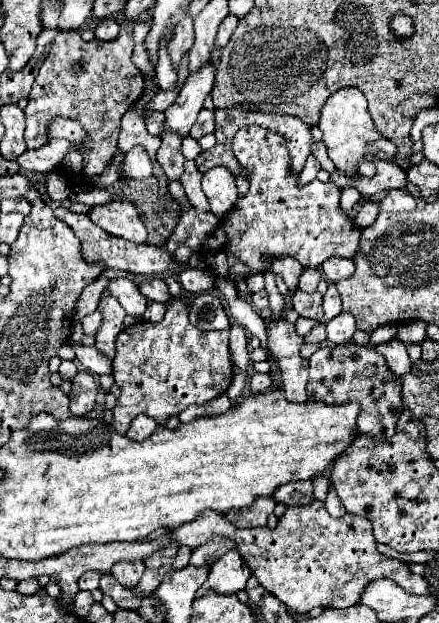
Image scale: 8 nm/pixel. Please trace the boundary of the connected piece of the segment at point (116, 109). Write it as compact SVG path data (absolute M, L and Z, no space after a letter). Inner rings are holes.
M122 26L118 38L112 42L104 42L98 38L84 42L78 30L62 30L52 40L50 52L38 70L28 106L24 110L24 142L28 150L46 146L50 142L48 128L54 118L70 118L80 122L88 138L74 142L74 146L80 148L70 150L58 166L60 170L64 170L62 174L68 176L68 180L76 186L92 186L92 182L88 180L94 180L104 172L106 164L118 150L116 144L120 118L132 106L132 102L140 98L140 92L144 88L142 72L136 70L136 66L130 62L132 46L132 26Z

